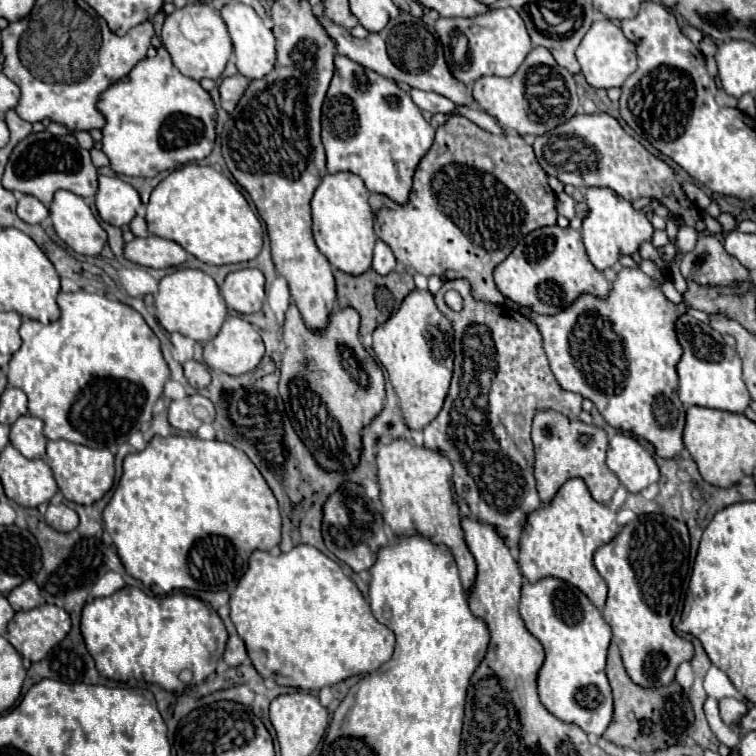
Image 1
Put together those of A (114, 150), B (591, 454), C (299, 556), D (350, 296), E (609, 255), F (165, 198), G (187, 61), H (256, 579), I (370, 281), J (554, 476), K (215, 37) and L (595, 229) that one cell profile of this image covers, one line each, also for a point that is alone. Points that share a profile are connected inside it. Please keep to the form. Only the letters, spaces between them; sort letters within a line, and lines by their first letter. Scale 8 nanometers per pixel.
A
B J
C H
D I
E L
F
G K

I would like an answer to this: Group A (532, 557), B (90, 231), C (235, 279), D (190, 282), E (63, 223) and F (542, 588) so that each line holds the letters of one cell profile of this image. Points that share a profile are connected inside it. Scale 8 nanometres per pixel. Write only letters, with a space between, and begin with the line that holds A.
A
B E
C
D
F

